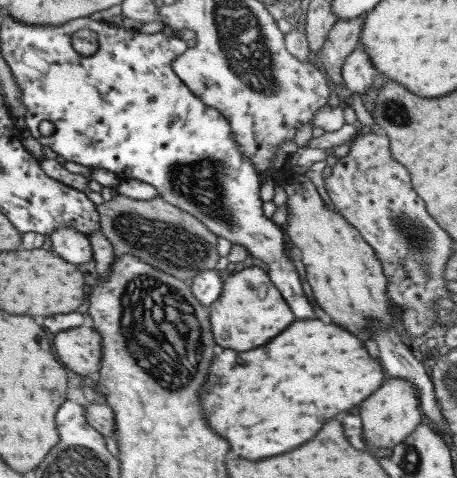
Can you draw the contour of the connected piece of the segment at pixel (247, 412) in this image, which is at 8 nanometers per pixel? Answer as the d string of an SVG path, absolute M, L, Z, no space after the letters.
M298 320L268 346L250 352L224 350L224 354L220 354L212 366L210 386L204 386L202 400L212 426L232 442L234 450L248 460L262 460L302 446L316 436L326 420L364 402L382 386L382 382L384 372L378 360L368 354L358 336L340 326L324 324L322 320Z

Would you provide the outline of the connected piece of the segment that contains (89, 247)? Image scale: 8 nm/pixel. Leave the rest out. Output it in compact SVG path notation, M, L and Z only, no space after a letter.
M64 227L59 233L51 236L54 242L54 250L58 250L68 262L74 262L78 266L92 270L95 261L95 250L91 237L84 236L75 228Z

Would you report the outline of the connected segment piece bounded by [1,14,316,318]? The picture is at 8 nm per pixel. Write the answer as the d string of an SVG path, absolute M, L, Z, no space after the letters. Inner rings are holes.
M5 14L1 35L4 56L20 89L24 91L29 132L42 145L49 146L68 161L94 169L107 168L123 178L153 184L168 202L203 219L216 235L233 244L243 244L254 257L265 262L272 280L280 290L284 290L284 296L292 302L298 318L316 318L304 296L296 264L287 252L290 240L286 229L274 222L265 209L259 168L239 145L231 119L200 99L174 67L176 60L191 49L187 40L163 34L162 31L157 34L132 34L126 27L96 22L89 17L68 22L60 28L28 26L27 23L16 22L10 14ZM85 28L99 34L99 49L89 56L74 50L74 34ZM46 120L55 124L55 131L49 136L40 132L40 126Z

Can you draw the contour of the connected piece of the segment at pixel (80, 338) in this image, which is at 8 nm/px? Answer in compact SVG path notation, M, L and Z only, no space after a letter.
M90 326L72 328L58 334L56 348L68 368L82 376L97 376L103 369L104 346L102 334Z

